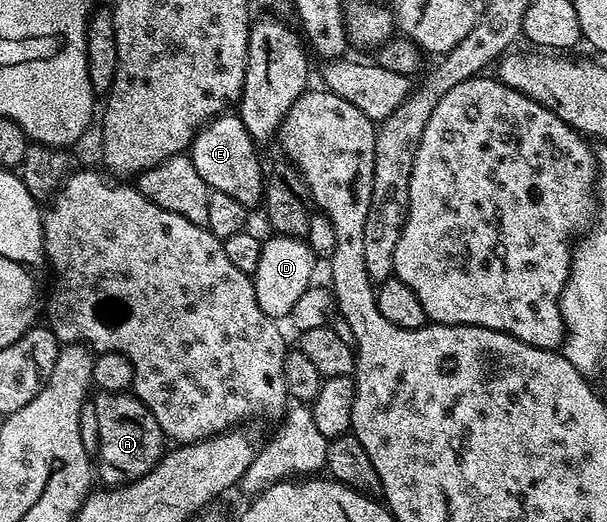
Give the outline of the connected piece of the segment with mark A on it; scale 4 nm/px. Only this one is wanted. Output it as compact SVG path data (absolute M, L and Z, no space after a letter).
M131 391L101 392L94 396L98 414L98 480L104 486L129 484L142 478L153 468L166 451L166 437L158 418Z

